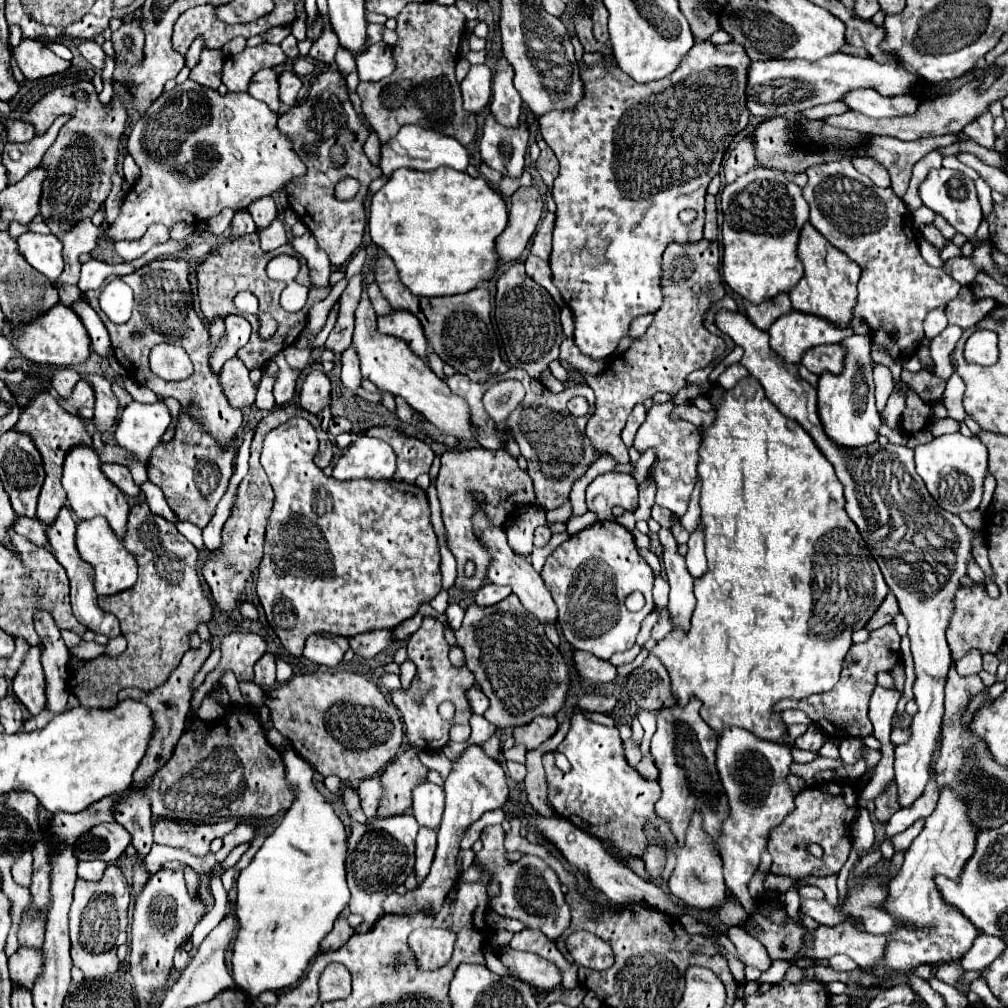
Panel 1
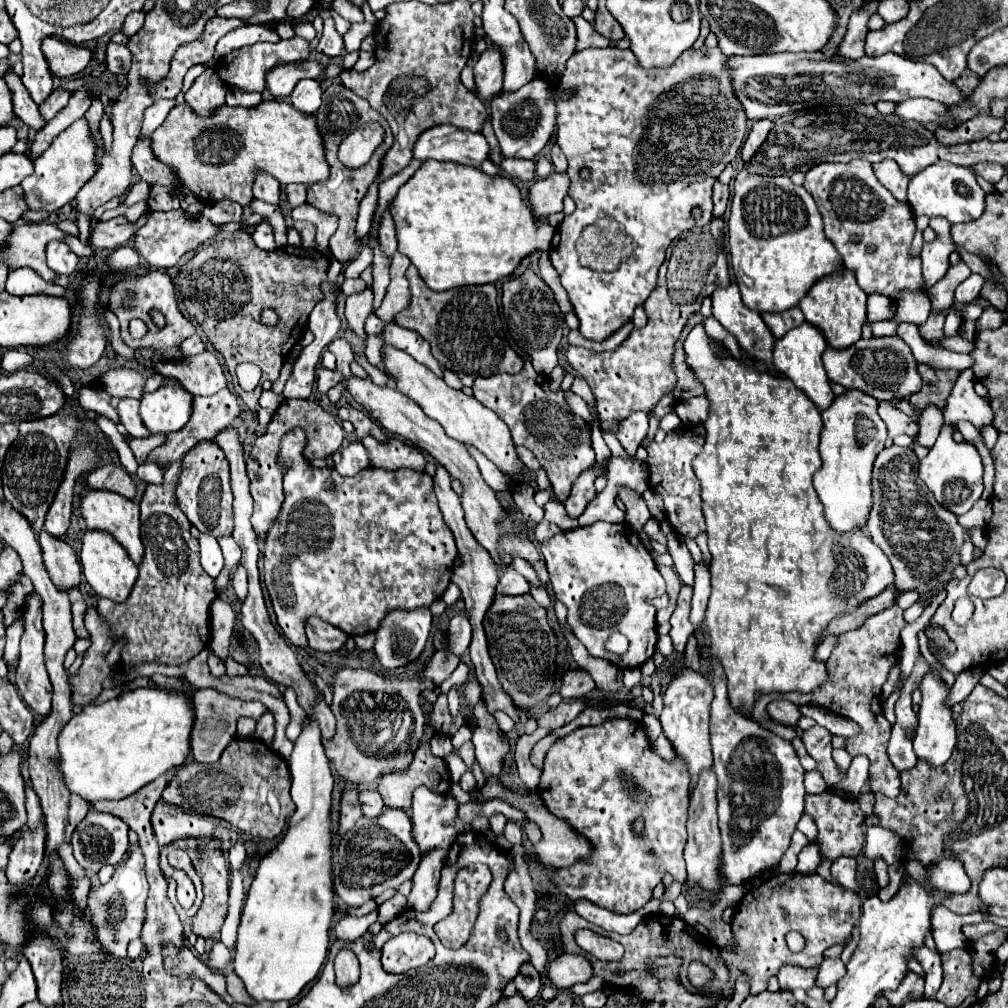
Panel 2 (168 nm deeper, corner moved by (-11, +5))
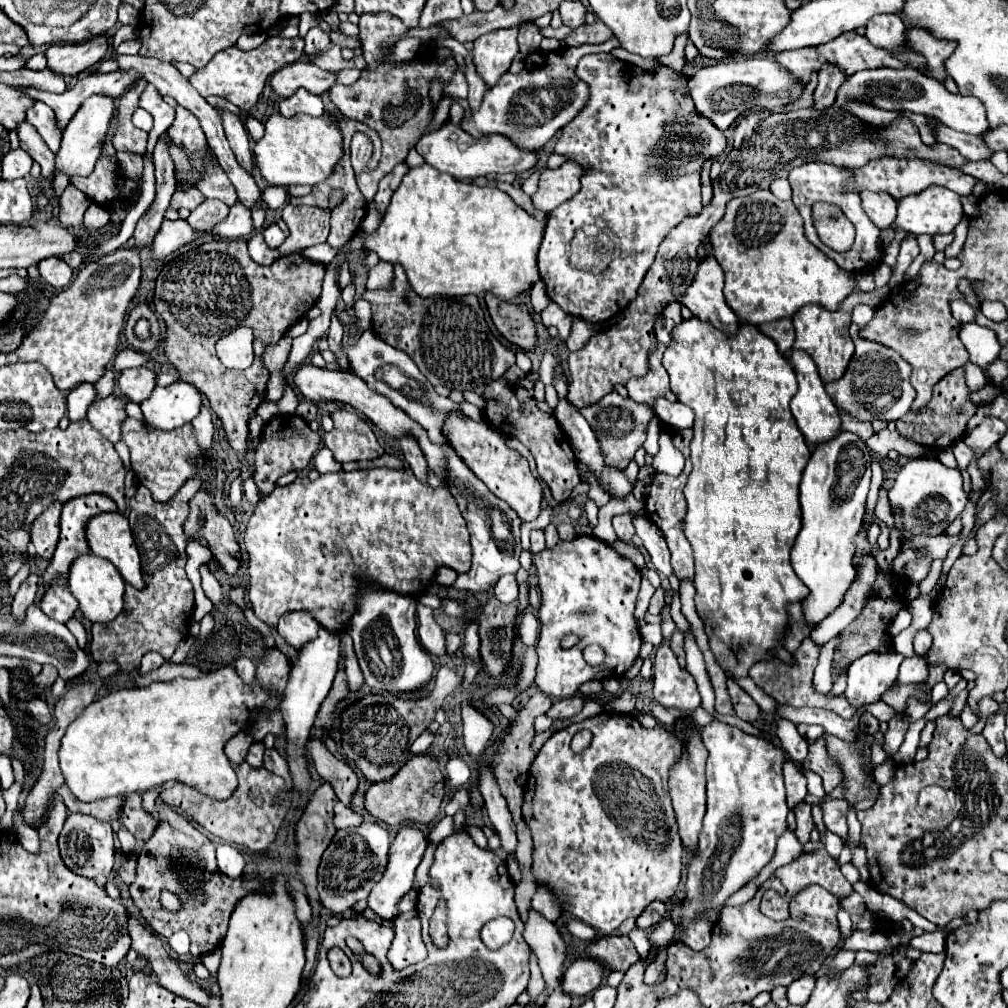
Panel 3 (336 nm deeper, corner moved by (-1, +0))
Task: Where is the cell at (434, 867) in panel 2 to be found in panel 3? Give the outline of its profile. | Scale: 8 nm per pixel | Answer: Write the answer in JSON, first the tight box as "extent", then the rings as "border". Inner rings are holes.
{"extent":[388,915,426,965],"border":[[[400,915],[394,921],[396,937],[388,949],[388,963],[390,965],[412,965],[426,959],[426,947],[420,937],[420,919]]]}

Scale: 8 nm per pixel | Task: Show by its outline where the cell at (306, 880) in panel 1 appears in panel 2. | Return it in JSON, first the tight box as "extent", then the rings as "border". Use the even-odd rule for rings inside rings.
{"extent":[234,716,336,1002],"border":[[[308,716],[308,724],[296,738],[288,768],[296,812],[284,840],[260,860],[242,908],[234,954],[234,972],[256,1002],[294,1000],[316,978],[328,952],[328,930],[336,912],[330,864],[332,772],[314,716]]]}

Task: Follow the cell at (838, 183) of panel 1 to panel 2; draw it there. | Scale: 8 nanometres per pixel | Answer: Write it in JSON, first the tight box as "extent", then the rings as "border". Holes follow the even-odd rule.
{"extent":[804,160,924,300],"border":[[[852,160],[848,164],[816,164],[806,172],[804,188],[812,194],[812,198],[818,204],[818,210],[824,218],[826,236],[832,240],[832,244],[844,258],[844,266],[856,274],[856,282],[862,290],[866,290],[868,294],[880,292],[896,300],[898,292],[904,288],[914,292],[924,288],[920,258],[910,256],[910,244],[916,232],[912,210],[908,208],[908,204],[896,204],[894,196],[882,184],[878,184],[872,172],[872,164],[868,164],[868,160]],[[852,236],[860,236],[860,242],[852,242]]]}

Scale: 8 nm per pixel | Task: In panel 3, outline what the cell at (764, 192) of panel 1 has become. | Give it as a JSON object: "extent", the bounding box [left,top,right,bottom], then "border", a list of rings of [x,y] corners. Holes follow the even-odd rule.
{"extent":[708,189,856,325],"border":[[[758,189],[752,195],[728,201],[726,215],[710,231],[708,239],[714,247],[716,261],[724,269],[726,303],[738,315],[738,319],[750,325],[762,325],[768,321],[792,317],[802,305],[808,305],[808,303],[816,303],[832,311],[856,287],[854,275],[842,273],[842,269],[838,269],[838,265],[830,261],[830,257],[826,257],[818,247],[810,245],[810,241],[806,241],[802,217],[798,209],[794,209],[792,201],[782,201],[772,191]]]}

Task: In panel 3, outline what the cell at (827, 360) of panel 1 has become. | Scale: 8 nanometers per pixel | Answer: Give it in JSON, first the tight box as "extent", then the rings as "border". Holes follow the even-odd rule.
{"extent":[826,325,916,421],"border":[[[854,325],[852,341],[856,351],[850,359],[850,365],[846,367],[846,373],[838,381],[826,383],[826,393],[832,397],[834,405],[846,409],[850,415],[862,421],[872,421],[874,417],[896,421],[906,415],[916,397],[916,391],[910,385],[910,363],[894,353],[894,349],[886,349],[886,345],[878,345],[876,341],[862,341]]]}

